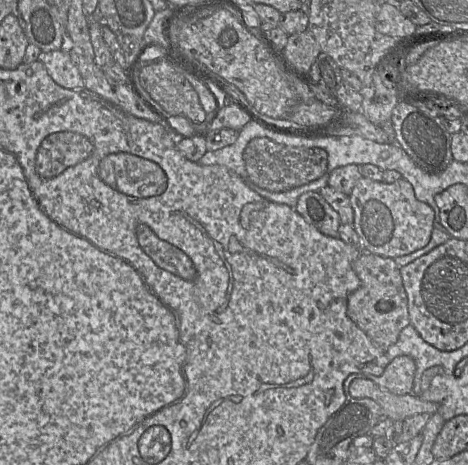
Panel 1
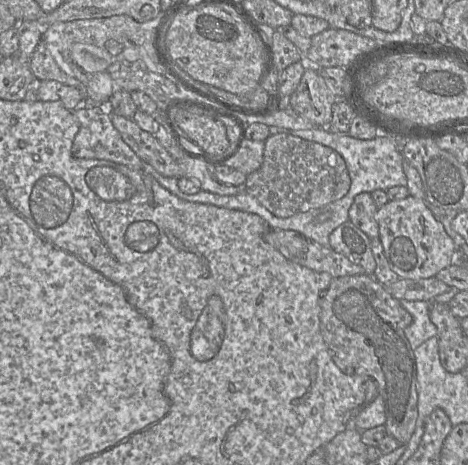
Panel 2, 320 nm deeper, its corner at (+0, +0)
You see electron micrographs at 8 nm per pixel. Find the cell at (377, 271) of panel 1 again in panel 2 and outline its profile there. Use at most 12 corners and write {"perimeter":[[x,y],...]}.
{"perimeter":[[373,275],[333,278],[320,329],[337,367],[368,375],[387,433],[411,439],[411,314]]}

